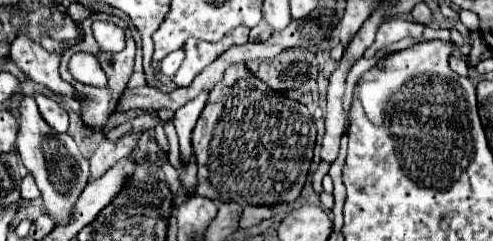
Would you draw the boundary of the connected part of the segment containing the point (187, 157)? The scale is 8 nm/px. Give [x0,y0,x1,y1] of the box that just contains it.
[173,95,207,169]

